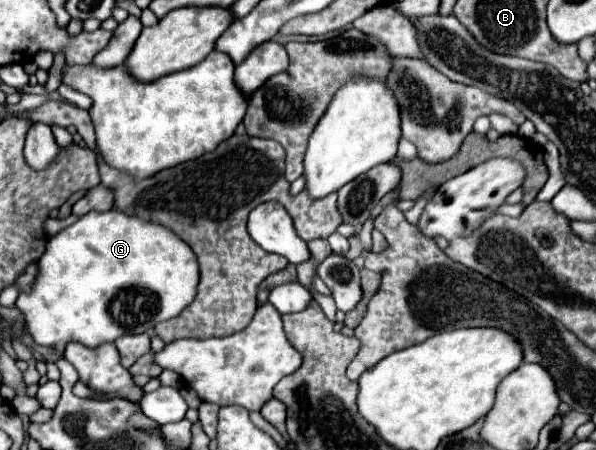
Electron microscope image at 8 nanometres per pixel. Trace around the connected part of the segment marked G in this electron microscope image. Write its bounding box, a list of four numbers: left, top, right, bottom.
[17,209,199,351]

